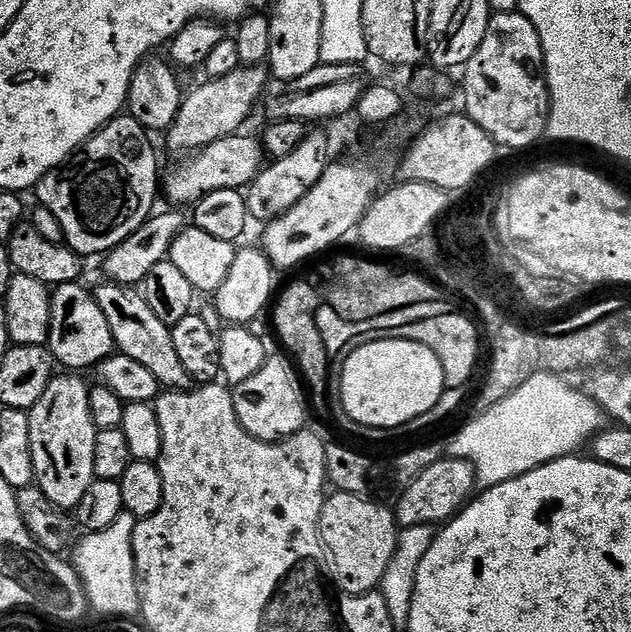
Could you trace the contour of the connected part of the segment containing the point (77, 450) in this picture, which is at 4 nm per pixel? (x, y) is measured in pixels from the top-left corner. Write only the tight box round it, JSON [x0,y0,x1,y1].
[28,374,97,510]

